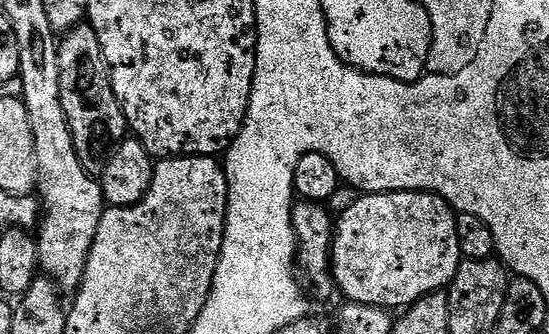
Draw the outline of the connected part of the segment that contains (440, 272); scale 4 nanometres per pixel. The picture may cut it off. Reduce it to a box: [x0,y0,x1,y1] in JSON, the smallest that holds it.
[330,189,462,309]

